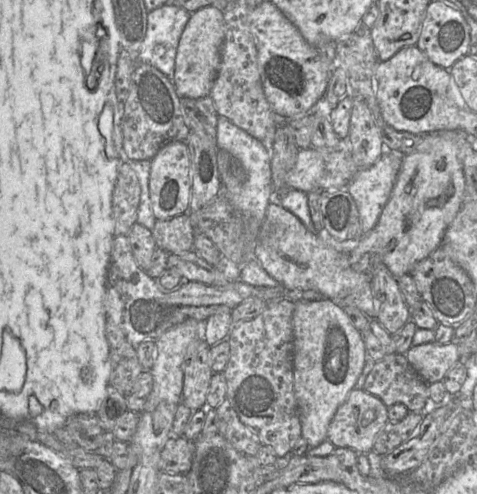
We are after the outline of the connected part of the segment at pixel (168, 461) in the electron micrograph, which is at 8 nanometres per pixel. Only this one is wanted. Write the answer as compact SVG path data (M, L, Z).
M171 436L161 451L159 470L170 474L186 474L192 466L194 441Z

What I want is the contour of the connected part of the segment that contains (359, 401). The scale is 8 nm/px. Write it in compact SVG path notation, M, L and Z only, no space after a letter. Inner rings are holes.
M353 388L339 406L327 430L327 440L336 448L350 448L358 454L373 451L376 436L388 422L388 408L376 396Z

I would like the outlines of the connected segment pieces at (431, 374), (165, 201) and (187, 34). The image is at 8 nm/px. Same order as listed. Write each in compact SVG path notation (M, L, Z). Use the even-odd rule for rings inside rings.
M456 341L443 345L431 342L411 346L405 356L427 384L442 381L446 373L460 360Z
M168 141L150 160L149 197L157 220L165 220L188 213L192 189L192 169L185 141Z
M209 6L191 13L179 40L172 79L180 98L198 99L209 96L218 73L223 40L223 11Z

